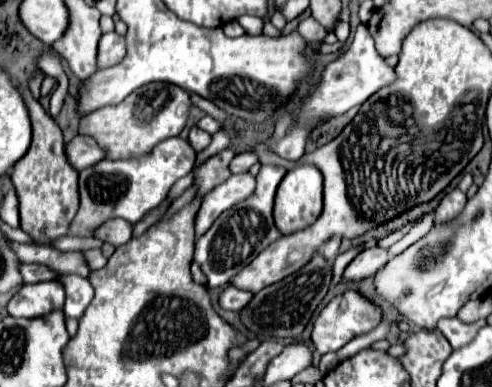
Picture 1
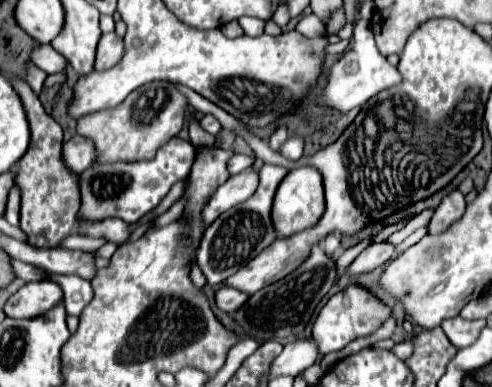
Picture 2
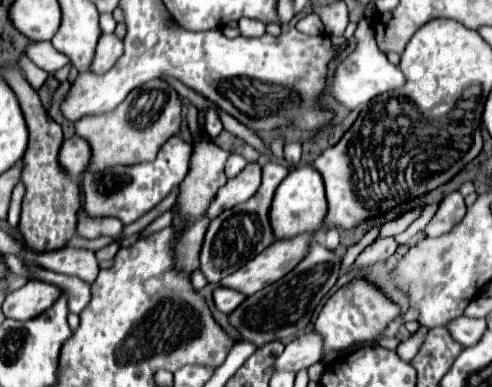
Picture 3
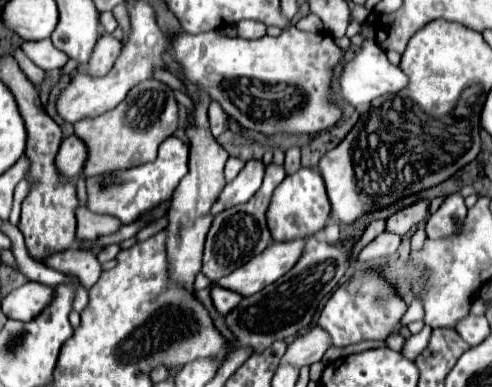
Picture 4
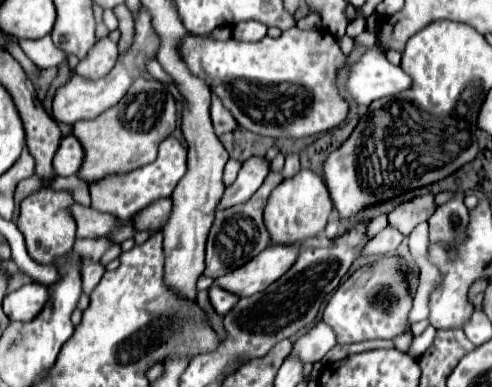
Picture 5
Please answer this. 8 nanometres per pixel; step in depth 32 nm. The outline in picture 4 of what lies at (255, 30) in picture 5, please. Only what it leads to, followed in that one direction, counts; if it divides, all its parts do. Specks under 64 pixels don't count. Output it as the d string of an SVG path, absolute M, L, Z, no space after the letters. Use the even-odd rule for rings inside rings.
M240 20L236 24L236 30L238 30L240 38L248 38L248 40L262 38L266 34L266 26L262 22L256 22L256 20Z

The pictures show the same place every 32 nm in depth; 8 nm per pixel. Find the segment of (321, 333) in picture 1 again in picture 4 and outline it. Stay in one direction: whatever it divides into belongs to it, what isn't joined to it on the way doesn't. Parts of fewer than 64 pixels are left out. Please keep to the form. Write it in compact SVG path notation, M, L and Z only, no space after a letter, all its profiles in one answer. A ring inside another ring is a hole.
M356 272L352 280L342 284L326 302L324 310L320 312L320 318L316 326L326 330L330 334L332 346L350 346L358 344L362 340L384 340L390 336L392 328L398 324L402 314L406 312L406 304L394 296L394 290L374 272Z

